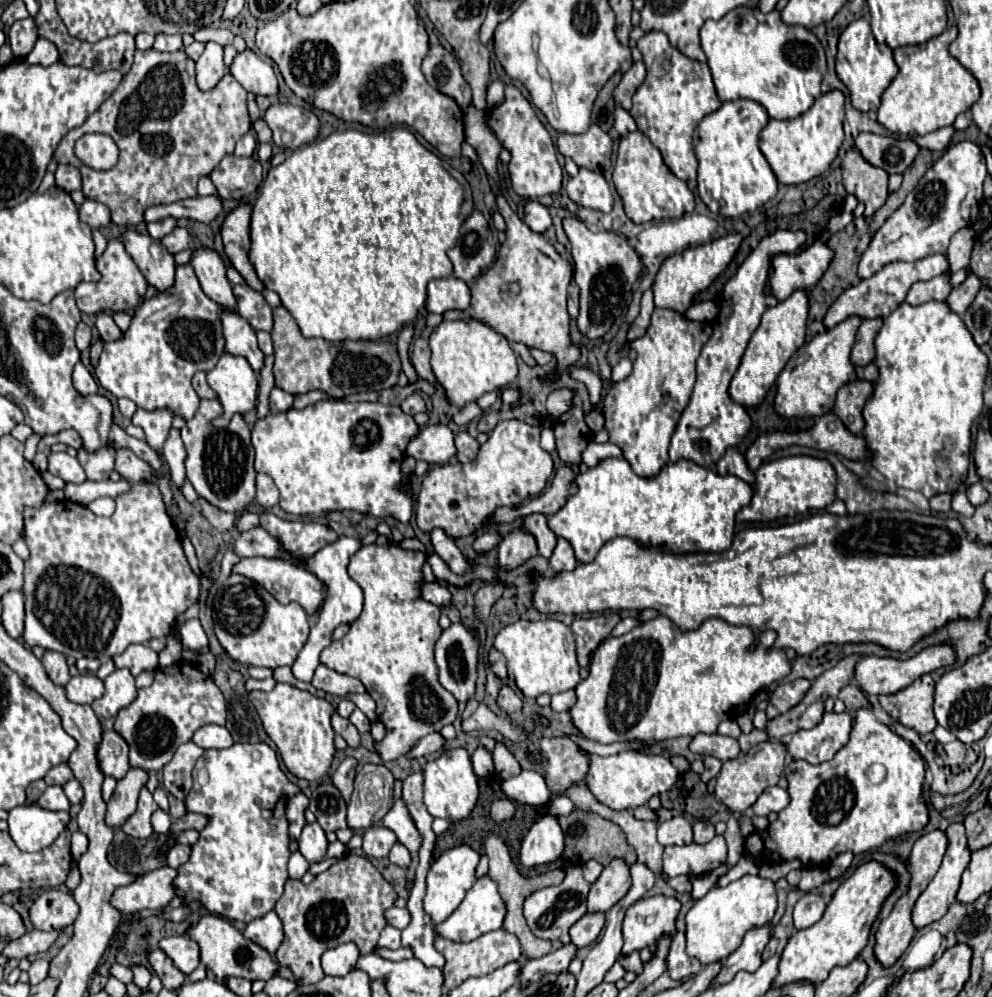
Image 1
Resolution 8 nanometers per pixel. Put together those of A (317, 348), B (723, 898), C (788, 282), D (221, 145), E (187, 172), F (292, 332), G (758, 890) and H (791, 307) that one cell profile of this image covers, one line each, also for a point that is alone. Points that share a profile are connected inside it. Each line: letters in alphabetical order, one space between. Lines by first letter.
A F
B G
C
D E
H

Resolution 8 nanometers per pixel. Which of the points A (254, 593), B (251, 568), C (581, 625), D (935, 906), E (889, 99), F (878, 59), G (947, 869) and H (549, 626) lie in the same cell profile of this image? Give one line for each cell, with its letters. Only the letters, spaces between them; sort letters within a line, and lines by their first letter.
A
B
C
D G
E
F
H

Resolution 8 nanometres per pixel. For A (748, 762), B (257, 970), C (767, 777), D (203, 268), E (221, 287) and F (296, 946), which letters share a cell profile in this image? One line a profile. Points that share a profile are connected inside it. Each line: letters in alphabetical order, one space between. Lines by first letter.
A C
B
D E
F

